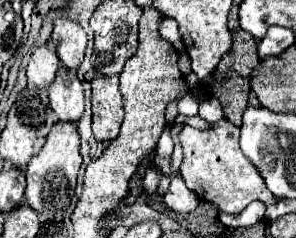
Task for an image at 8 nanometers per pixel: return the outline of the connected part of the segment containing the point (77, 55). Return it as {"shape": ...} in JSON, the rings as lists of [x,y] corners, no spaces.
{"shape":[[[60,17],[54,21],[54,31],[52,31],[52,45],[62,61],[62,67],[76,71],[84,59],[84,49],[86,49],[86,31],[82,25],[74,19]]]}

